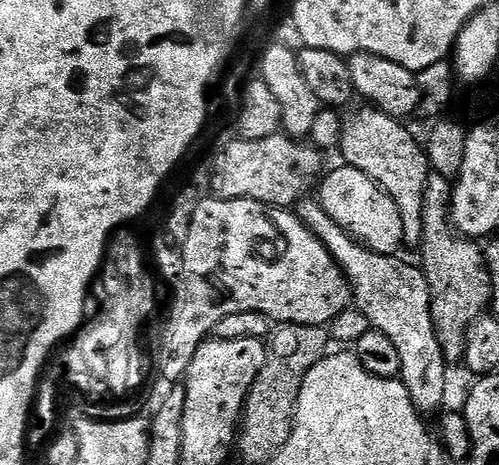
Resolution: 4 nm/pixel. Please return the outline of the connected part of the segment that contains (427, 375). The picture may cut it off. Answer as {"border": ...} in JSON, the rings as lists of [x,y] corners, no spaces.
{"border":[[[305,197],[295,204],[294,210],[314,237],[326,245],[343,271],[355,310],[368,318],[375,330],[386,333],[386,337],[390,337],[390,342],[397,347],[398,357],[401,358],[399,378],[406,385],[416,410],[424,415],[436,410],[439,412],[443,408],[444,375],[448,362],[434,333],[430,289],[423,270],[416,265],[411,267],[396,255],[374,253],[353,239],[346,229],[342,229],[342,225],[338,225],[338,221],[334,221],[334,217],[330,217],[330,213],[326,213],[326,209],[322,209],[319,198]]]}

